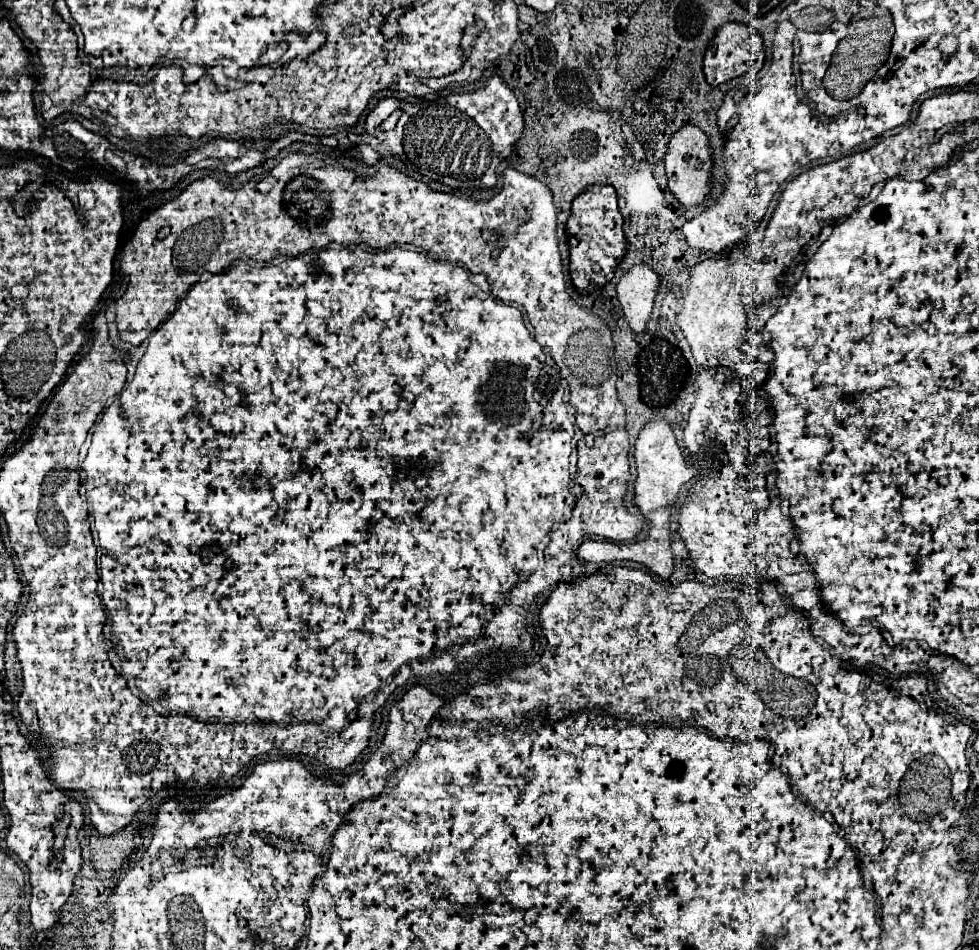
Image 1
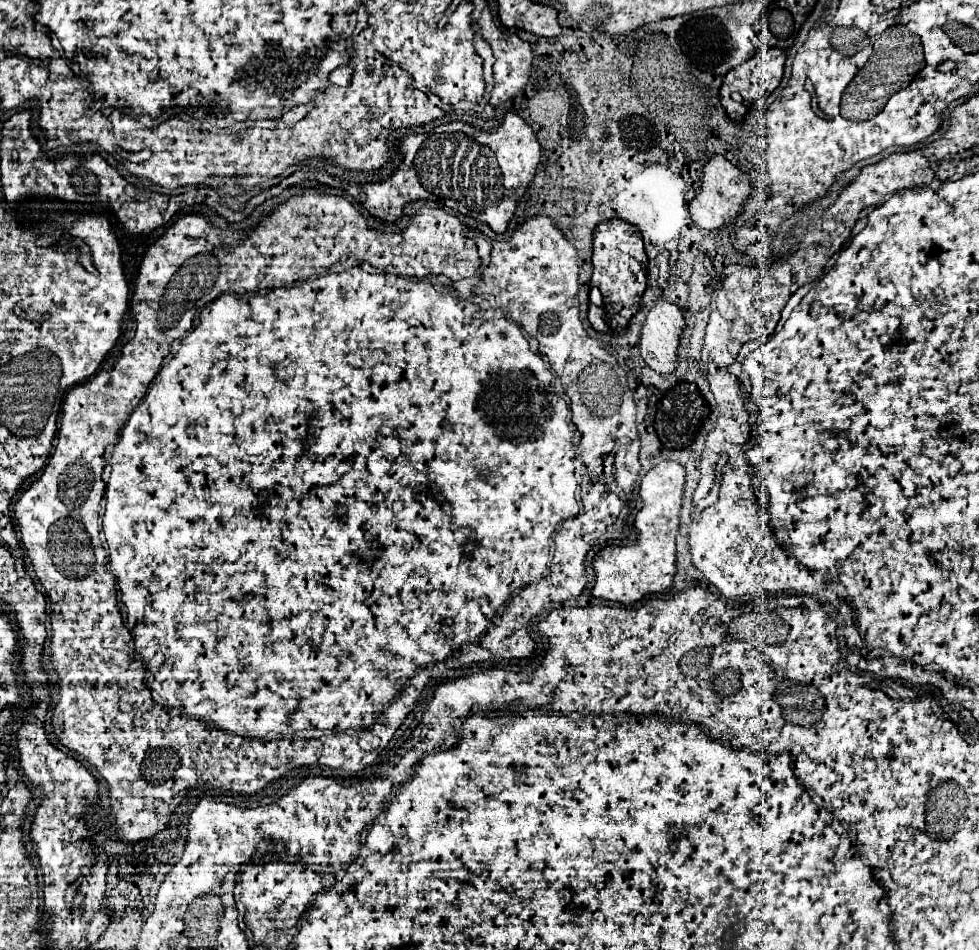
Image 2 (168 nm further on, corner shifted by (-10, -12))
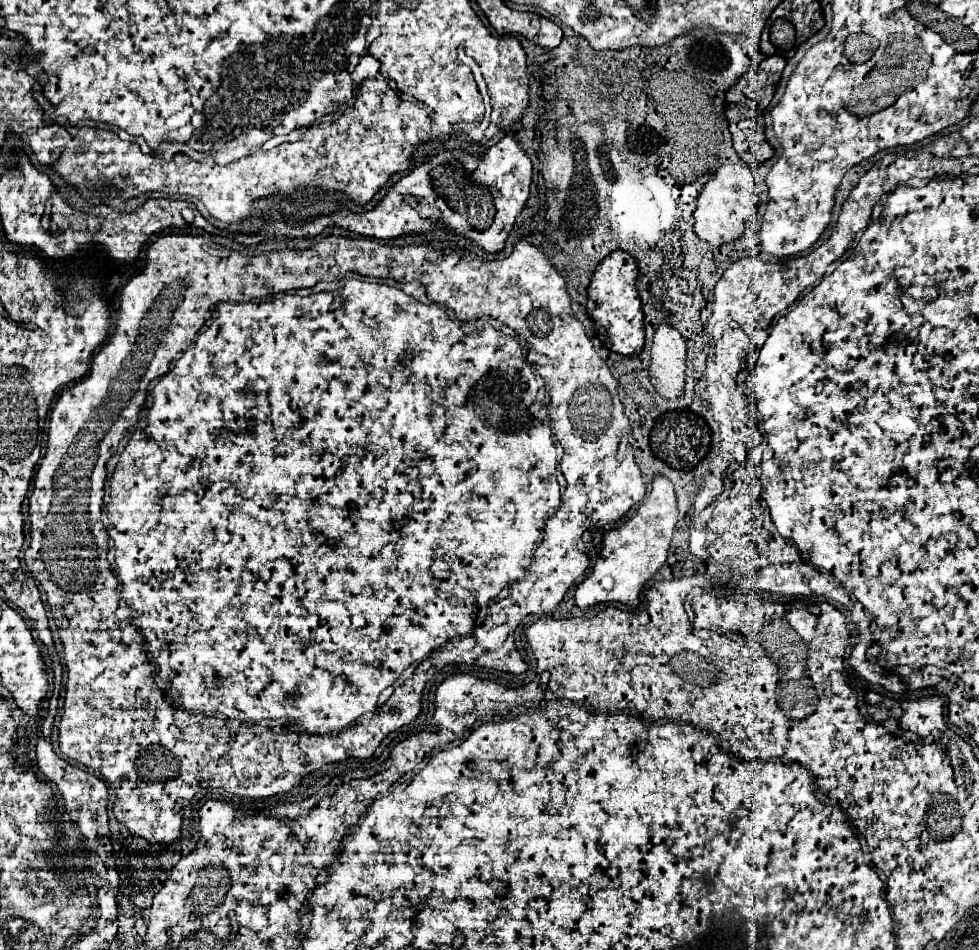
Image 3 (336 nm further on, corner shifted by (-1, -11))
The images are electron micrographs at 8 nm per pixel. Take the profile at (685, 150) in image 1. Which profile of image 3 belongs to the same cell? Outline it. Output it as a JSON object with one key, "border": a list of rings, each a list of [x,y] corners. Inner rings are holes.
{"border":[[[722,165],[716,169],[716,173],[704,183],[696,211],[694,211],[694,233],[712,245],[724,245],[728,241],[734,241],[746,231],[746,221],[756,215],[758,205],[758,193],[754,183],[754,171],[744,165]]]}

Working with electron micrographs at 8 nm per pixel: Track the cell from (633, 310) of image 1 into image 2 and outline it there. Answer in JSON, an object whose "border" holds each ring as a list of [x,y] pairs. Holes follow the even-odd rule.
{"border":[[[659,300],[647,316],[641,332],[641,356],[647,366],[659,374],[671,374],[677,364],[679,338],[687,322],[681,310],[665,300]]]}

